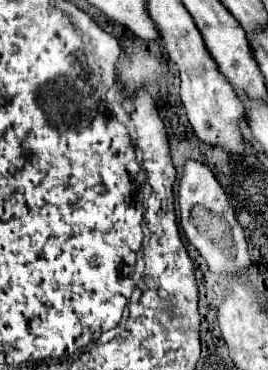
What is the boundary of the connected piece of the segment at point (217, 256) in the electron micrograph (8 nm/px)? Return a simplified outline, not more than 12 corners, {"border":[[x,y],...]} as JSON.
{"border":[[198,160],[180,178],[180,226],[216,274],[250,264],[226,192]]}

